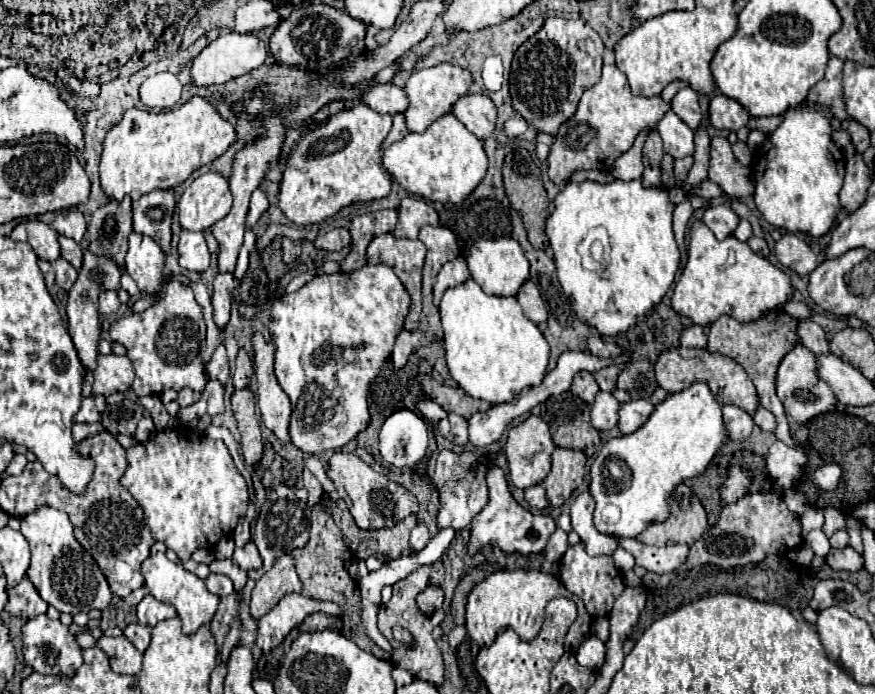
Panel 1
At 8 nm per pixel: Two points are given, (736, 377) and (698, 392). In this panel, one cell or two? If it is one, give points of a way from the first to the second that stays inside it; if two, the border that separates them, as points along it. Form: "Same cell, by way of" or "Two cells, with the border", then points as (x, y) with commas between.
Two cells, with the border (669, 395), (682, 392), (682, 390), (690, 388), (694, 382), (700, 381), (705, 382), (710, 387), (714, 398), (722, 405)

